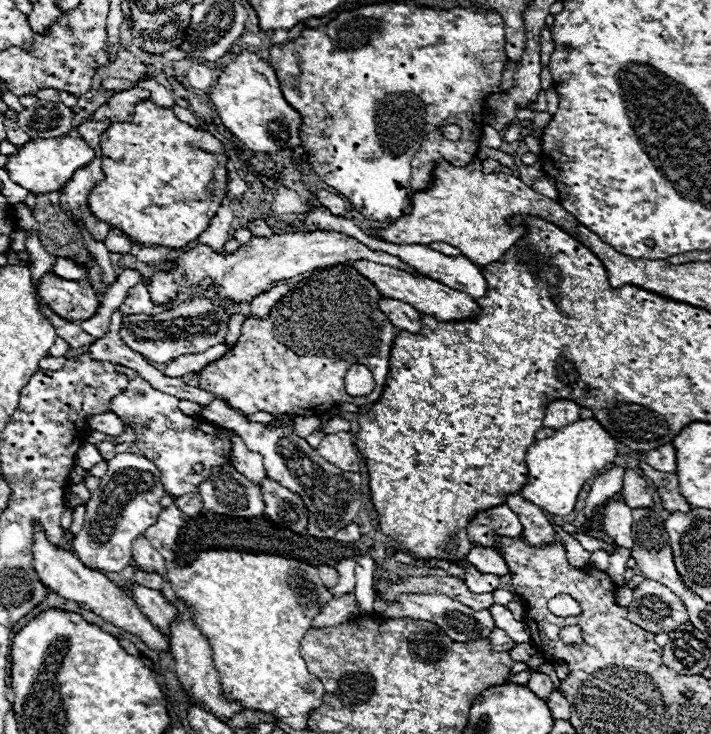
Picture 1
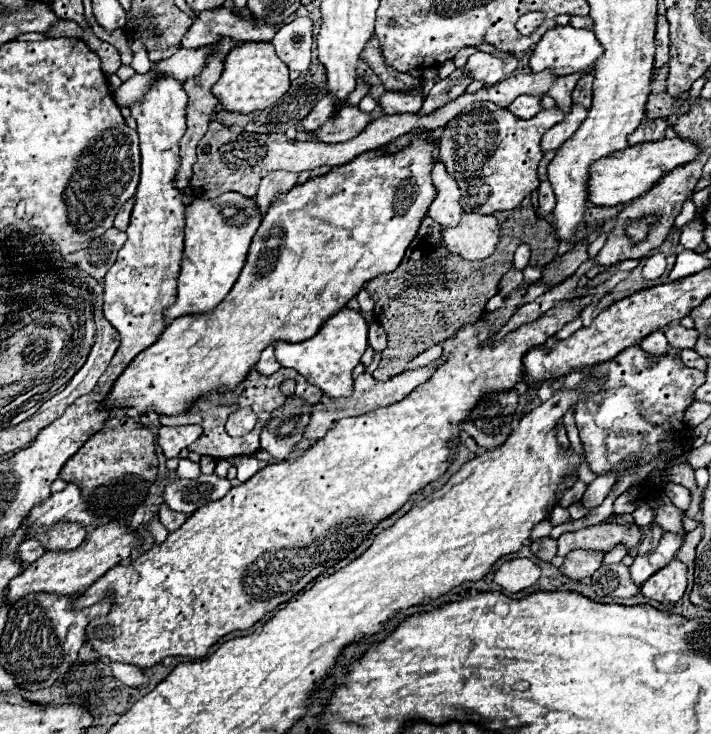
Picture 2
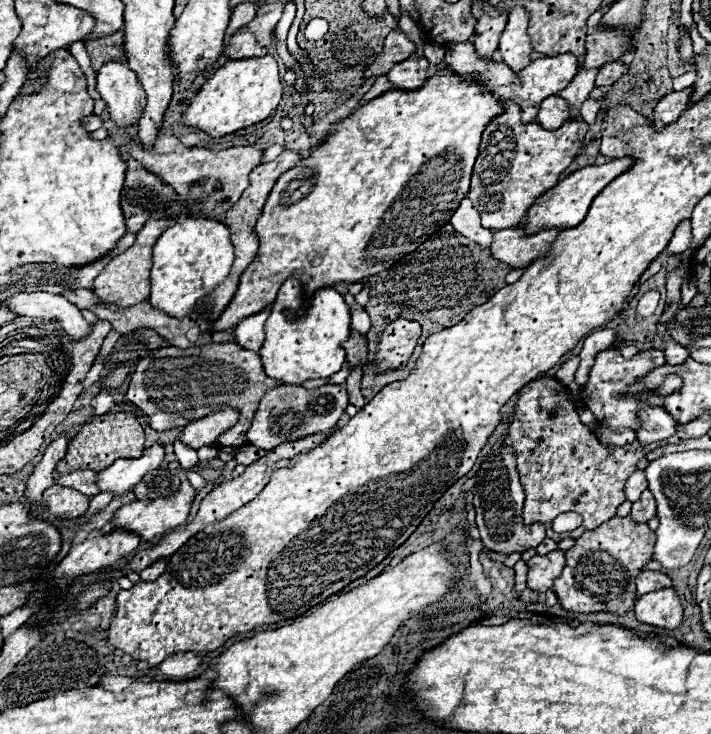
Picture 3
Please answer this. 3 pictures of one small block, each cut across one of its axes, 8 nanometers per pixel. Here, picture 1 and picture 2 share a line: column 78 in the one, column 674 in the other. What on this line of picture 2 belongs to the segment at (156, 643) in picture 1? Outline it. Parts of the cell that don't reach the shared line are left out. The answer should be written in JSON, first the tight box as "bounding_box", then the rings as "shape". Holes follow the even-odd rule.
{"bounding_box":[642,560,686,602],"shape":[[[672,560],[666,568],[658,570],[650,580],[642,584],[642,594],[656,602],[678,602],[686,592],[686,566],[680,560]]]}

